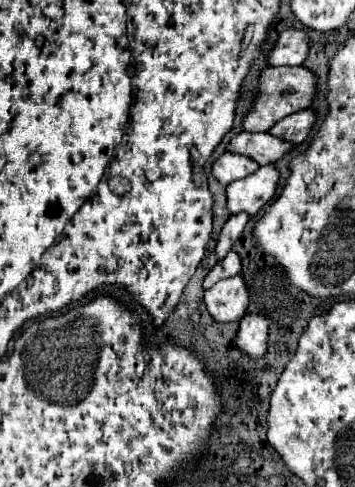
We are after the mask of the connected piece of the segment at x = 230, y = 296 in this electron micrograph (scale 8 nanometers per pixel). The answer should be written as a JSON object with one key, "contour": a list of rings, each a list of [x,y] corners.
{"contour":[[[242,274],[216,282],[212,288],[206,290],[204,302],[214,320],[218,322],[240,320],[248,308],[248,290]]]}

